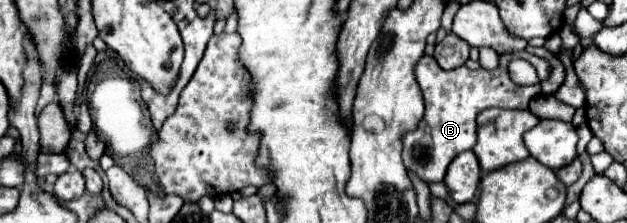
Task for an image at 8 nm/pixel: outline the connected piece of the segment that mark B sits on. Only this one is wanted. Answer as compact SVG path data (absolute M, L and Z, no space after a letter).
M528 51L500 55L498 67L492 71L488 71L484 67L480 67L478 71L472 71L466 65L446 71L446 69L440 69L440 65L434 61L434 57L430 57L430 55L420 57L420 61L416 63L414 75L416 75L416 81L418 81L422 93L424 93L426 111L424 111L424 117L420 119L418 127L404 133L404 137L402 137L402 147L404 147L402 159L404 159L406 169L418 173L426 183L442 181L450 161L458 153L474 147L474 143L476 143L476 117L480 111L484 111L488 107L528 109L530 99L540 95L540 83L516 85L508 77L508 63L512 59L526 59L536 69L540 81L548 77L550 65L544 59L540 59Z

